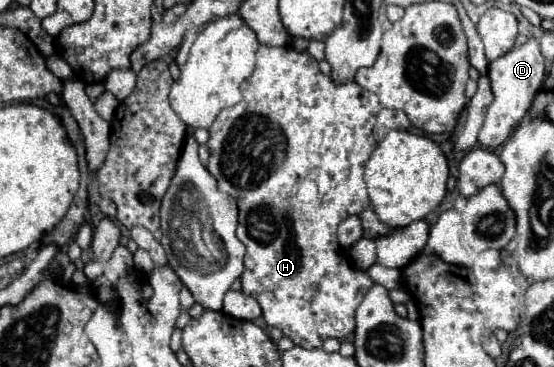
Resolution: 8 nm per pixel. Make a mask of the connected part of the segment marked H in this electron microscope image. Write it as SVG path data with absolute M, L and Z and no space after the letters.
M259 45L257 51L257 65L255 71L249 79L243 81L243 101L239 101L233 107L227 107L219 113L219 117L213 121L209 129L209 149L211 157L207 163L209 173L217 179L219 189L233 195L239 205L239 227L237 227L237 239L247 247L245 253L245 271L241 275L243 283L243 293L255 297L263 309L263 319L269 327L279 327L283 335L293 339L295 345L301 345L305 349L315 349L321 347L325 339L337 337L337 339L347 339L353 329L355 329L355 309L363 301L365 293L371 289L373 281L367 273L357 271L351 267L345 249L337 241L337 225L351 217L359 215L363 209L369 207L369 195L367 195L367 185L363 179L365 163L369 161L373 149L375 149L375 139L373 139L373 125L377 119L377 113L381 111L381 103L377 101L375 93L369 93L367 89L361 89L357 83L345 83L345 85L335 85L327 75L319 71L317 61L305 51L299 53L293 47L271 47L271 45Z

